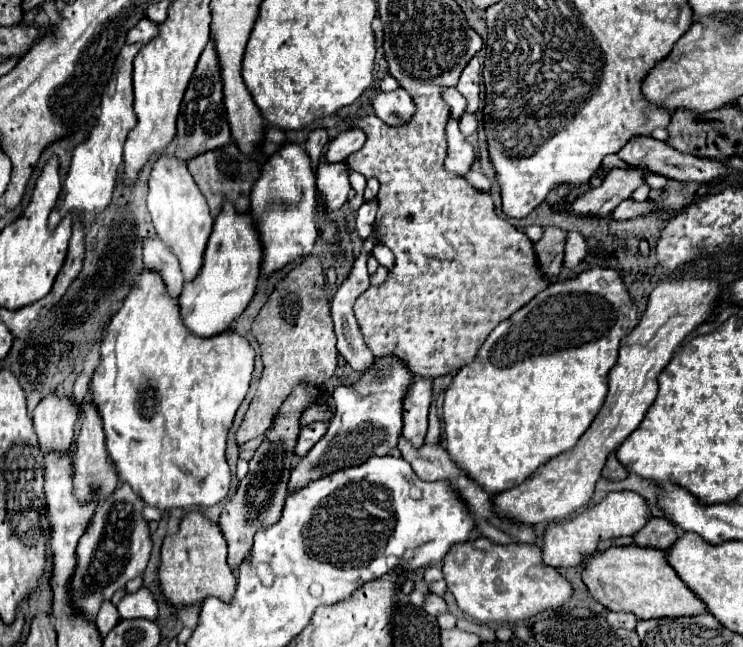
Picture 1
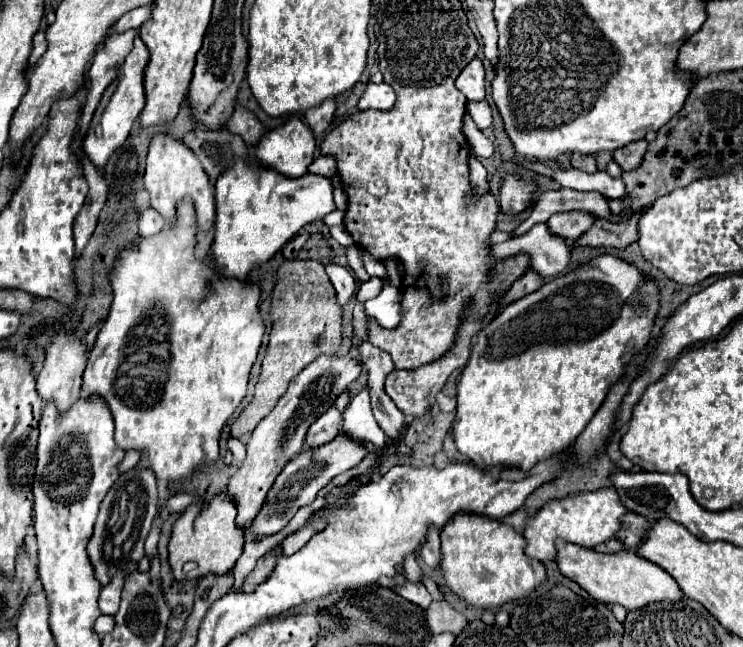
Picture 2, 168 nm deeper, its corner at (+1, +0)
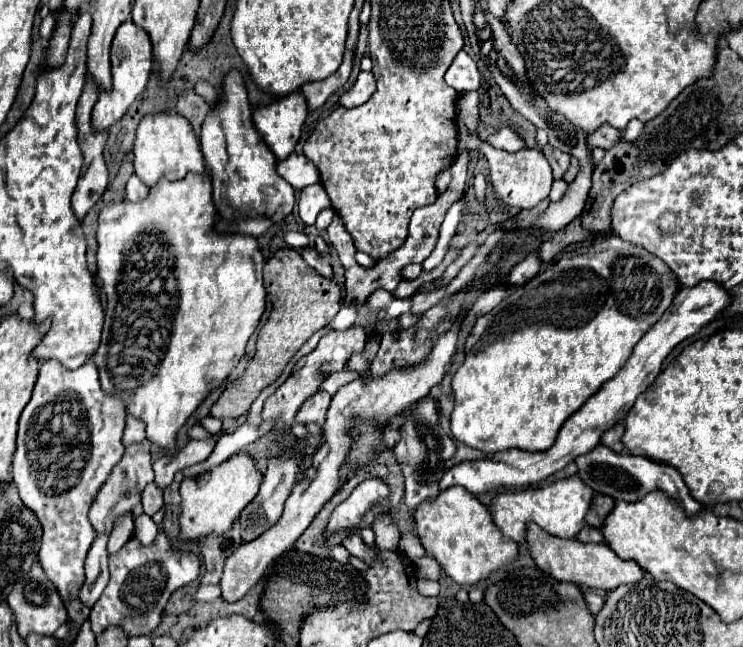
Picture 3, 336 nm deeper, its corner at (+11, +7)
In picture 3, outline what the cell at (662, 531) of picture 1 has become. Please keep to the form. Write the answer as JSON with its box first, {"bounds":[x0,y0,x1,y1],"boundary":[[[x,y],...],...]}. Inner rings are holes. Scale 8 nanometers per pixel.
{"bounds":[585,495,615,529],"boundary":[[[595,495],[595,499],[593,499],[593,509],[591,509],[589,517],[585,517],[587,525],[597,527],[597,529],[599,529],[599,527],[603,527],[605,519],[607,519],[607,515],[613,511],[613,507],[615,507],[615,501],[613,501],[611,497]]]}

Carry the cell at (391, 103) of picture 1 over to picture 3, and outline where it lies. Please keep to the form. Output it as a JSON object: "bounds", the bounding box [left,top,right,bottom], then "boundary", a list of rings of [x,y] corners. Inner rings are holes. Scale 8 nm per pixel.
{"bounds":[341,71,375,107],"boundary":[[[361,71],[355,85],[341,95],[341,105],[343,107],[359,107],[363,105],[371,95],[375,93],[375,77],[373,73]]]}

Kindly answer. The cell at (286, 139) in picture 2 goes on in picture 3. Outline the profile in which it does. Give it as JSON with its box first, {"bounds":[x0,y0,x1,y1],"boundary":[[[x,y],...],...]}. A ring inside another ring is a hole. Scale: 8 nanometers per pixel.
{"bounds":[253,93,305,161],"boundary":[[[293,93],[293,97],[283,97],[271,105],[259,107],[253,113],[253,125],[271,153],[283,161],[295,151],[305,117],[305,101],[301,101],[301,93]]]}

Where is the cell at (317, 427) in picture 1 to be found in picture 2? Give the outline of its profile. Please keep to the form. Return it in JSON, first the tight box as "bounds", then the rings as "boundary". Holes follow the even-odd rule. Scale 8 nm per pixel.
{"bounds":[307,406,343,448],"boundary":[[[331,406],[323,416],[319,416],[311,424],[307,432],[307,444],[315,448],[315,446],[331,442],[341,432],[341,426],[343,426],[343,412],[337,410],[337,406]]]}

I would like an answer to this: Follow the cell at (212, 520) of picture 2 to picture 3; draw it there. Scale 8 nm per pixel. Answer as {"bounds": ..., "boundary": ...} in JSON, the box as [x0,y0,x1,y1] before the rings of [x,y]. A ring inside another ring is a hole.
{"bounds":[179,453,261,541],"boundary":[[[247,453],[241,455],[233,455],[229,461],[223,461],[221,465],[217,465],[213,471],[203,473],[199,479],[183,479],[181,483],[181,513],[179,513],[179,539],[181,541],[201,541],[207,537],[219,537],[225,535],[235,519],[239,517],[239,513],[243,511],[243,507],[257,495],[259,491],[259,483],[261,483],[261,473],[255,467],[253,457],[249,457]]]}

